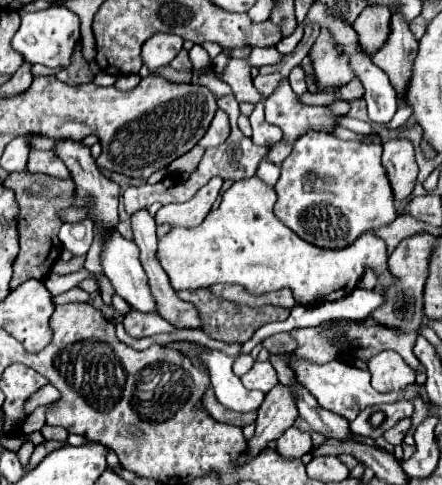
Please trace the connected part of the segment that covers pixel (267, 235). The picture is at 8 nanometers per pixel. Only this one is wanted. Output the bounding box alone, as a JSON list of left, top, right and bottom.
[159,177,397,305]

